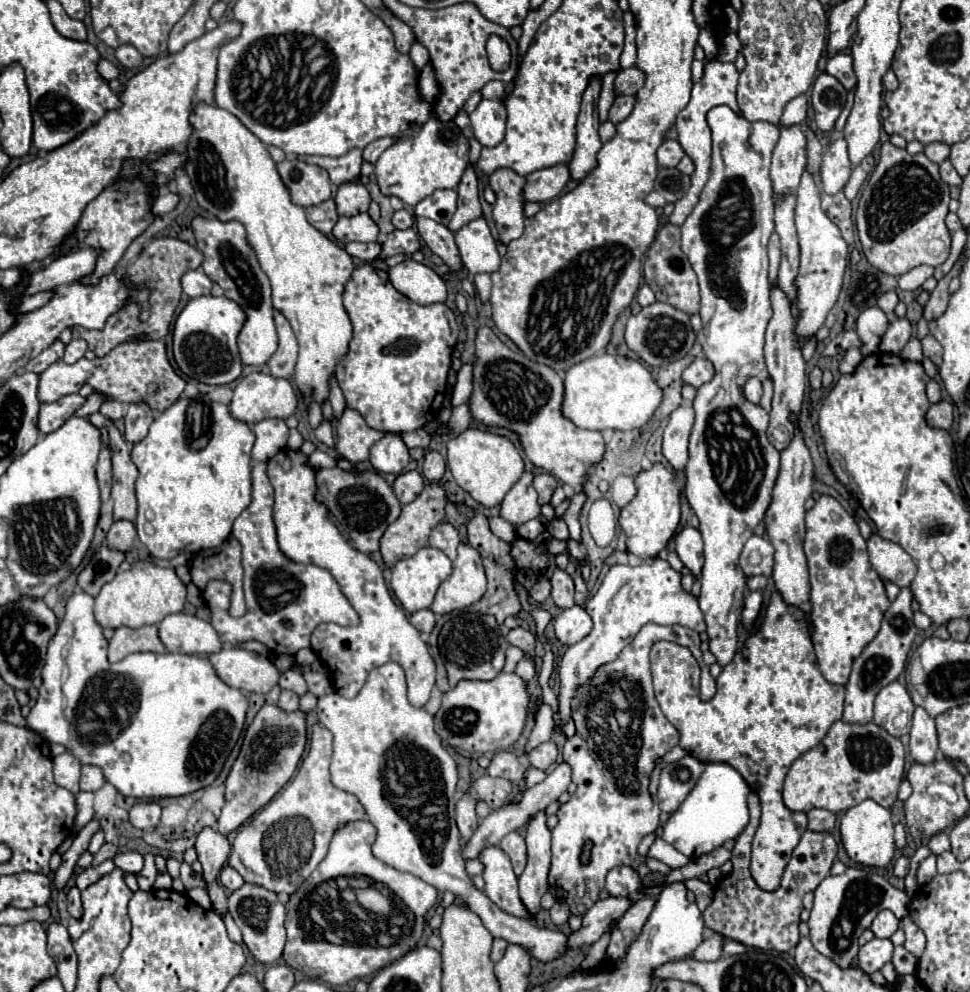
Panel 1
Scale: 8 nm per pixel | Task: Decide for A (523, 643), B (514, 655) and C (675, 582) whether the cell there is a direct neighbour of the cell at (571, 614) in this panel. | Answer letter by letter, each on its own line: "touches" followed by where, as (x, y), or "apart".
A: apart
B: apart
C: touches (587, 634)

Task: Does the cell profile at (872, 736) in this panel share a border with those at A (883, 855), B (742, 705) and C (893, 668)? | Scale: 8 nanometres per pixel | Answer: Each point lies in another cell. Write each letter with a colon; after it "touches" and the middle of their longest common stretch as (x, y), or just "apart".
A: touches (862, 801)
B: touches (793, 762)
C: touches (855, 723)

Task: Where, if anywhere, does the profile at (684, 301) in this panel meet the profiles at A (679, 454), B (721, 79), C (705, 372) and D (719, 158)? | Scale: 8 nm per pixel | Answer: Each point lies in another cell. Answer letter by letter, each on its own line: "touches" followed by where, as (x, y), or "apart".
A: apart
B: touches (672, 223)
C: apart
D: touches (692, 268)

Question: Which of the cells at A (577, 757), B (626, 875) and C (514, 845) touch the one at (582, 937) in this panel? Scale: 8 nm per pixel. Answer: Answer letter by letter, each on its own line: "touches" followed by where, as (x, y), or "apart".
A: touches (589, 908)
B: touches (618, 896)
C: apart

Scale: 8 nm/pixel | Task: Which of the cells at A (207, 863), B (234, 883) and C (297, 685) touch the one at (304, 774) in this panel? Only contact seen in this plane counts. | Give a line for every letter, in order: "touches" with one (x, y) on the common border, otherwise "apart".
A: touches (229, 853)
B: touches (237, 871)
C: apart

